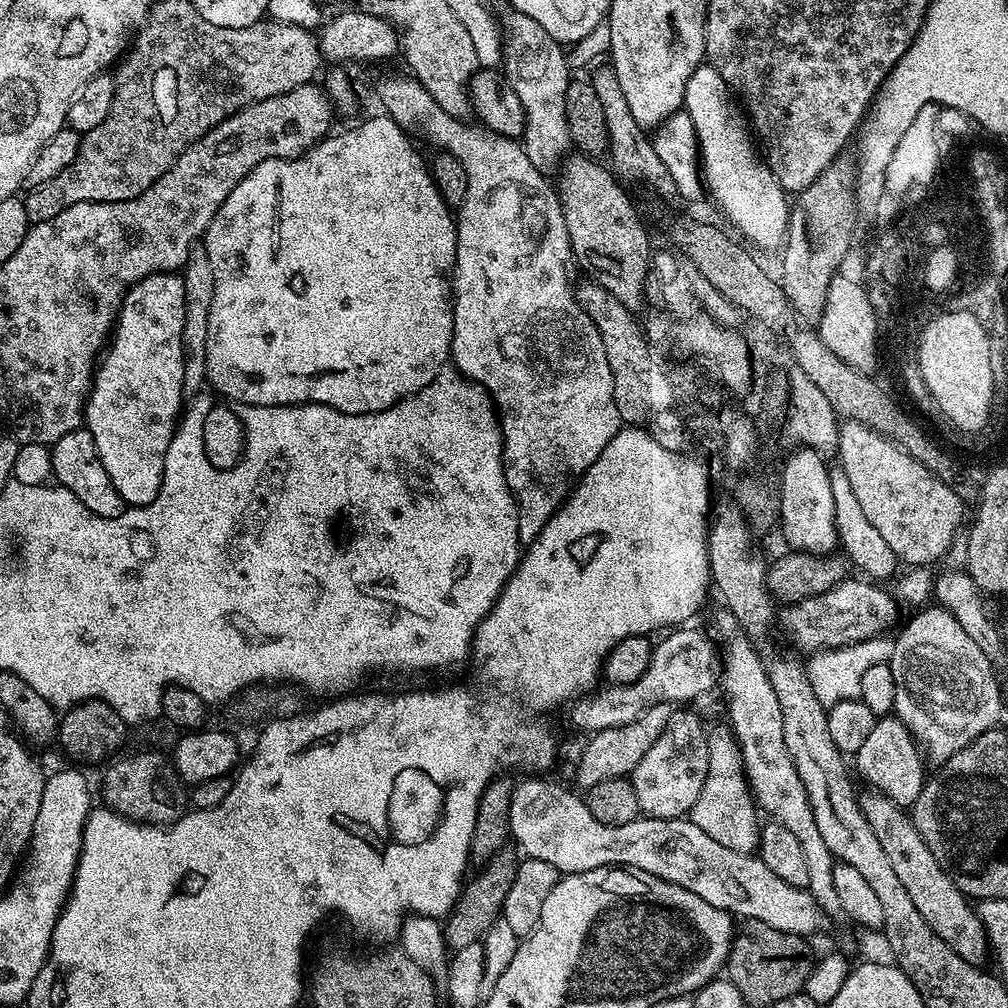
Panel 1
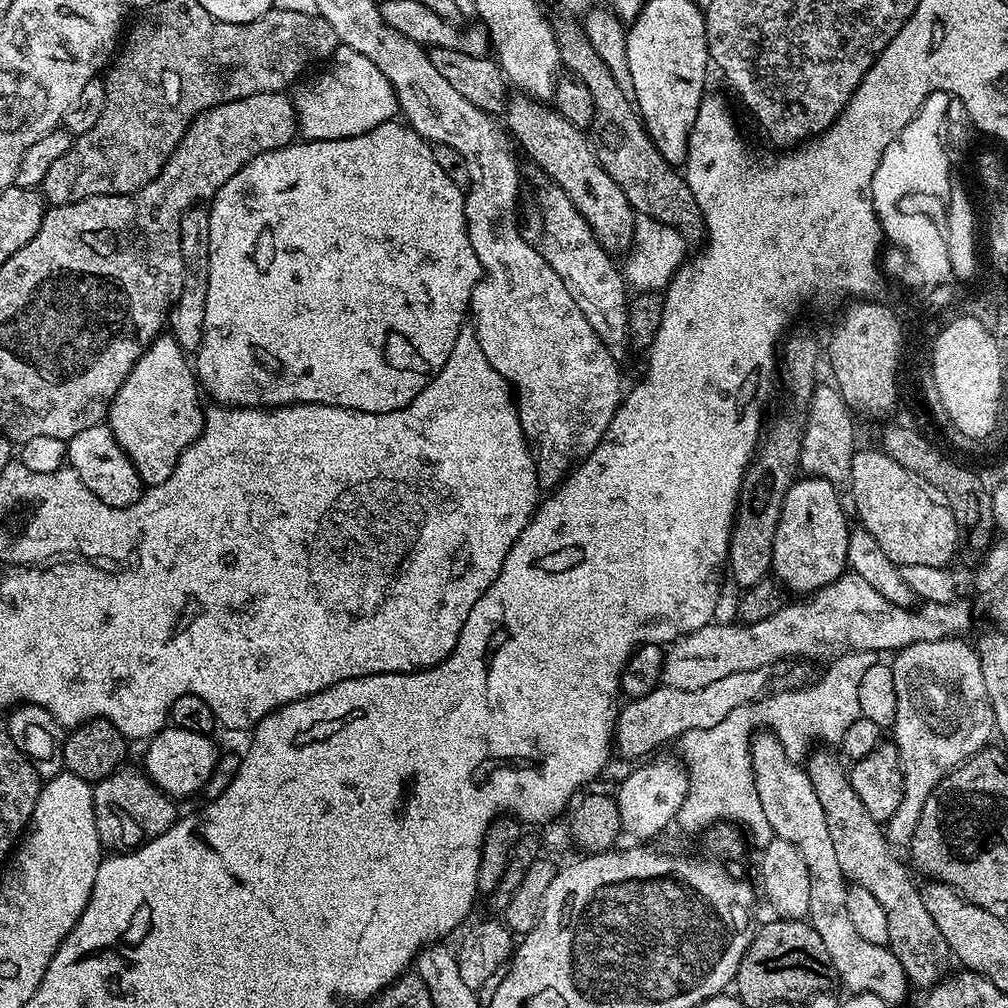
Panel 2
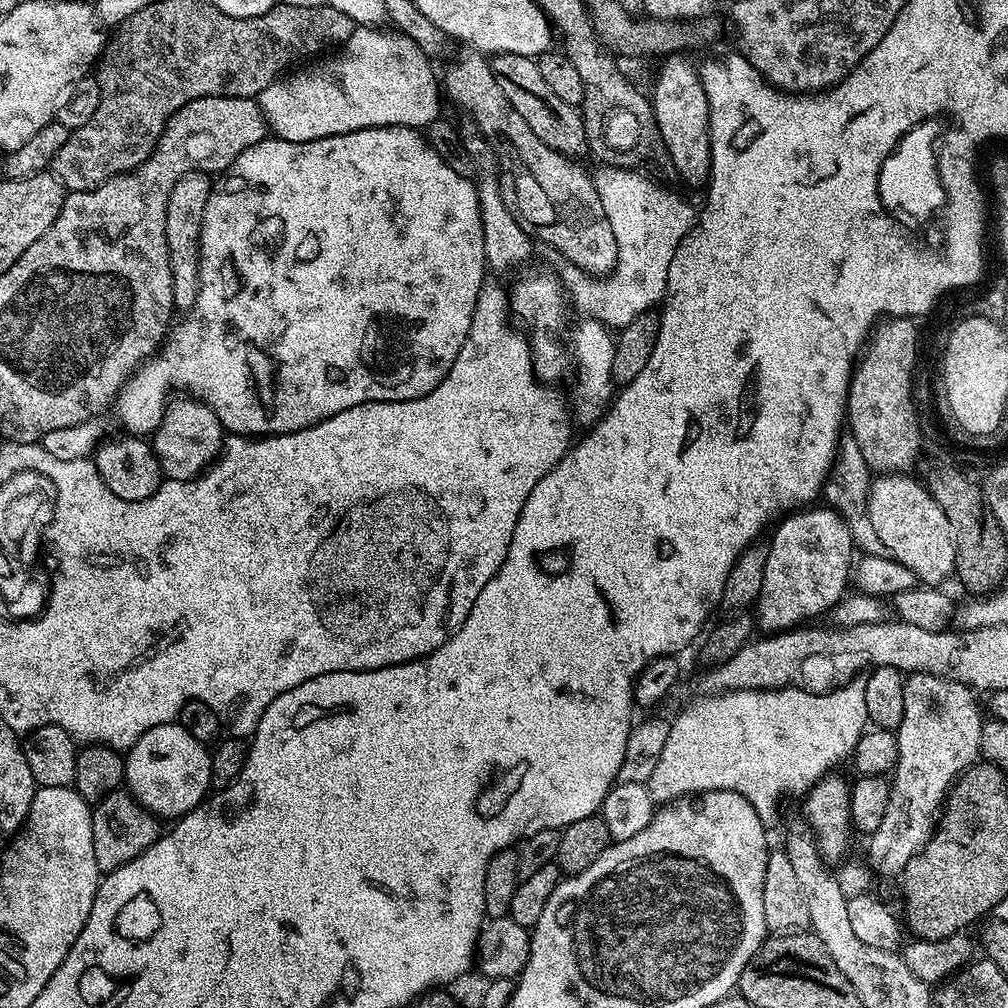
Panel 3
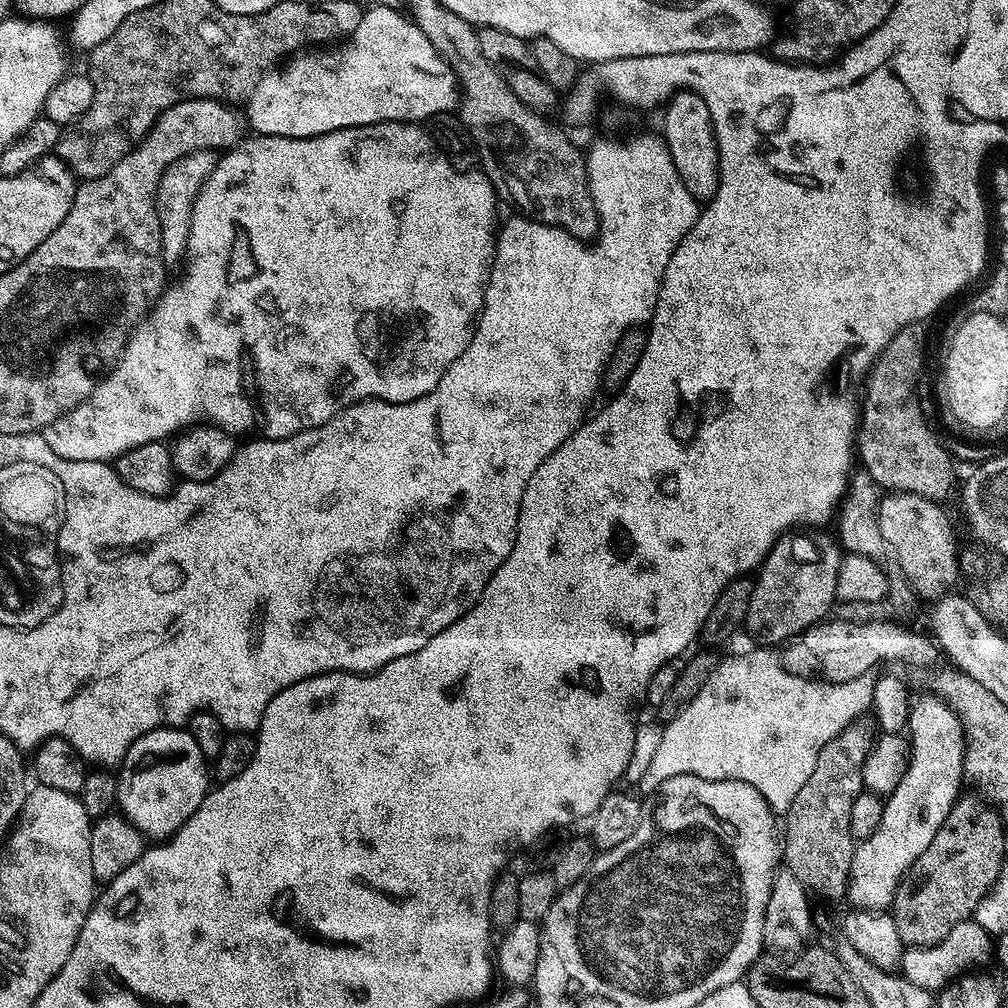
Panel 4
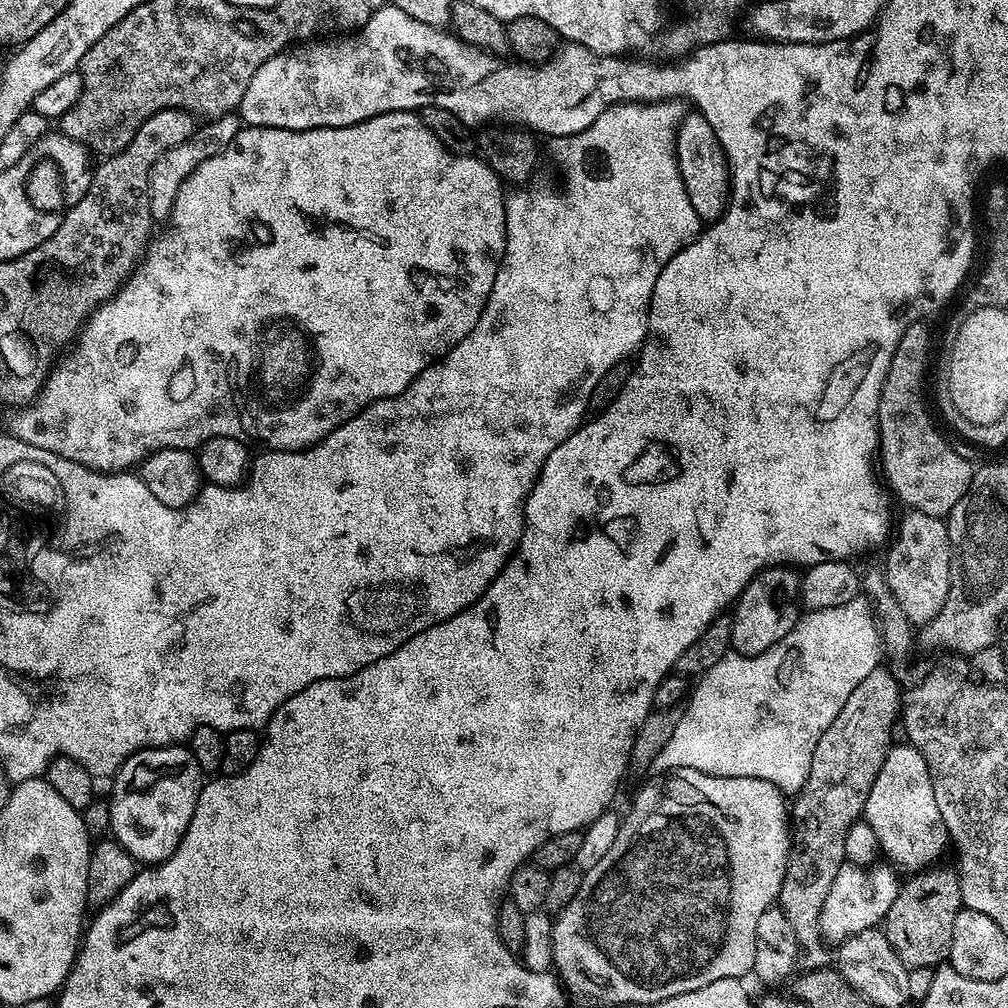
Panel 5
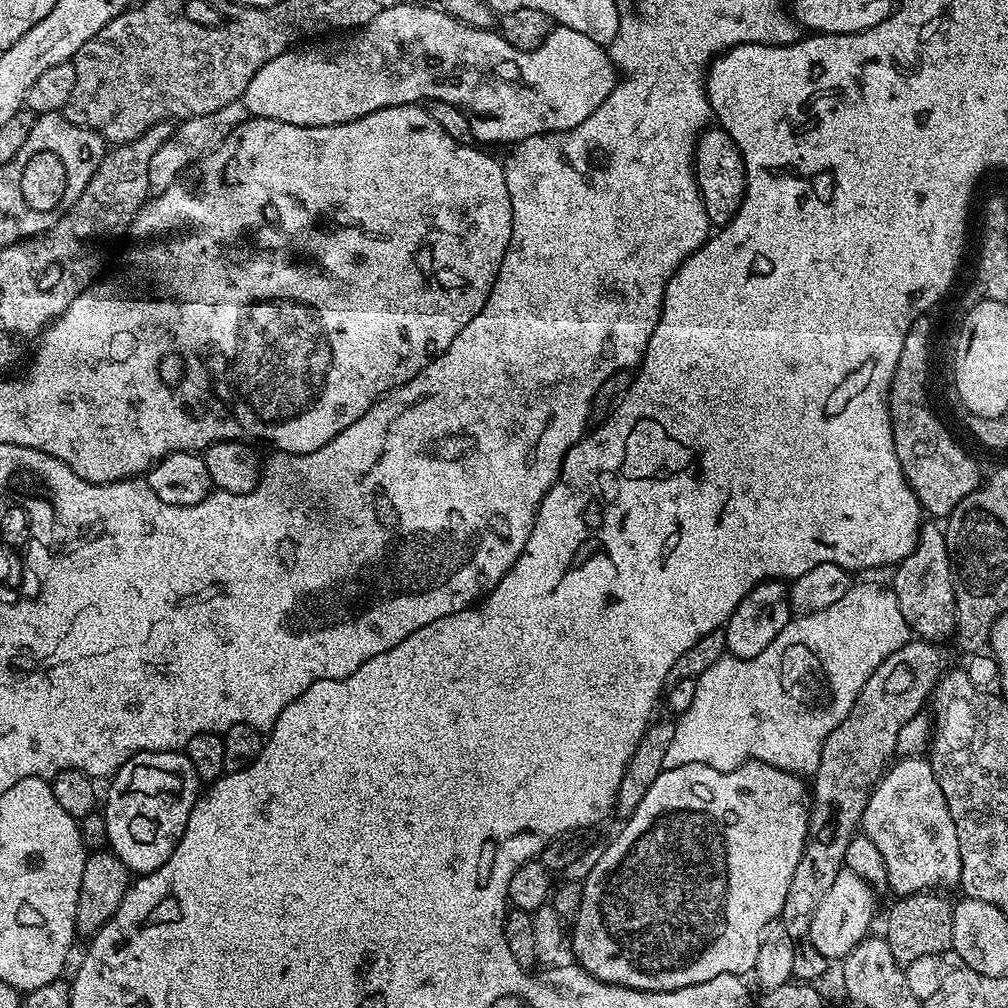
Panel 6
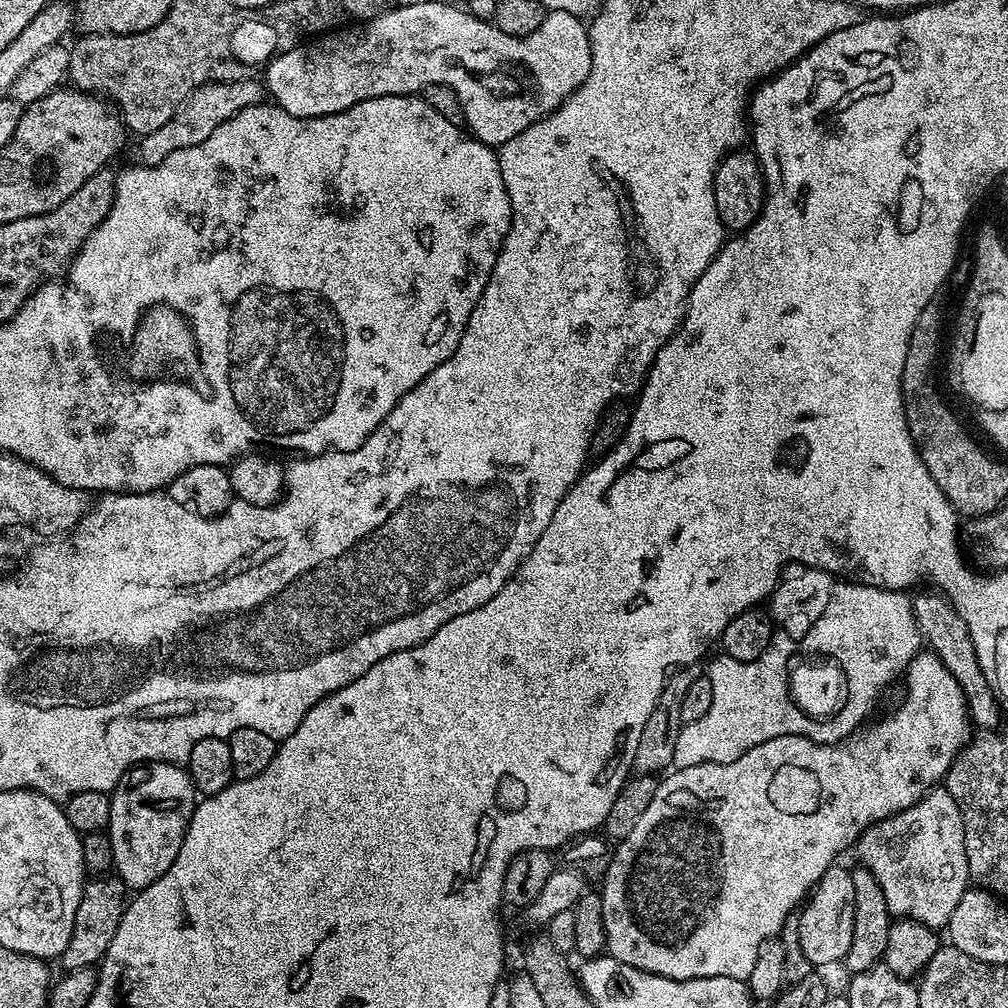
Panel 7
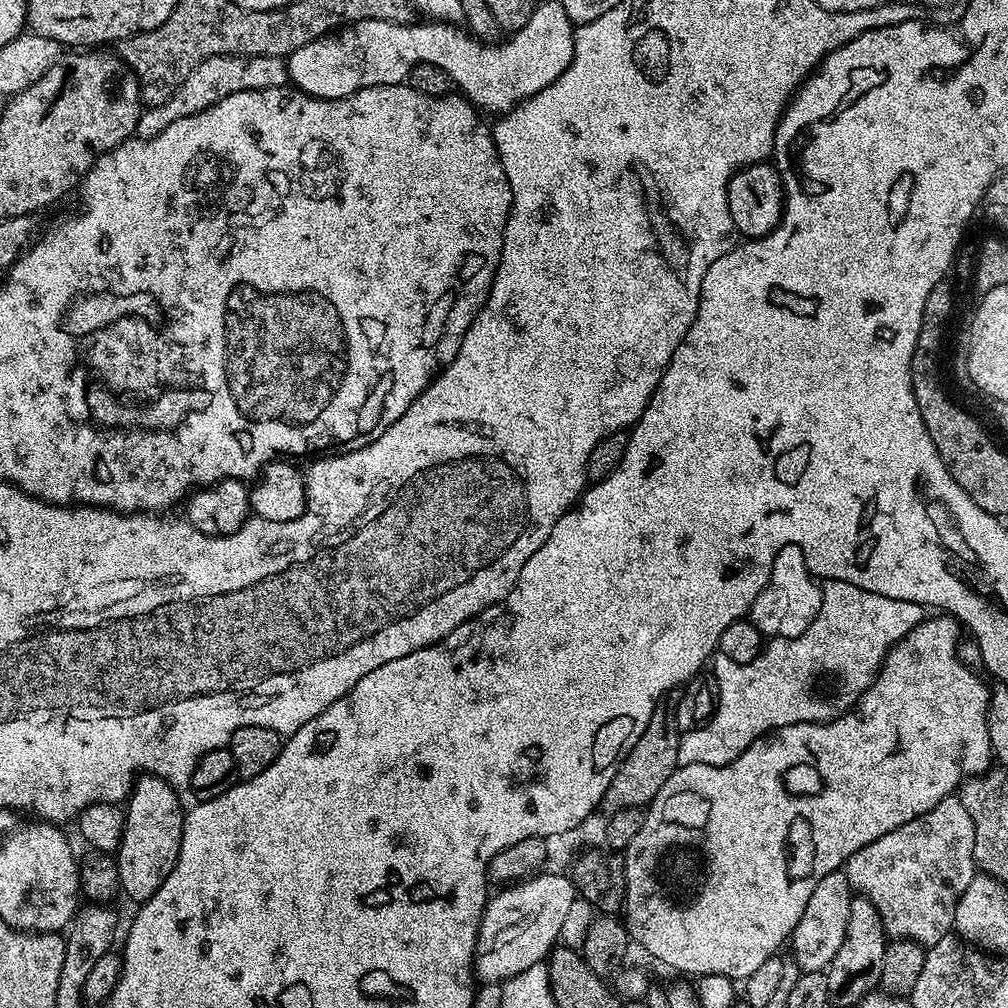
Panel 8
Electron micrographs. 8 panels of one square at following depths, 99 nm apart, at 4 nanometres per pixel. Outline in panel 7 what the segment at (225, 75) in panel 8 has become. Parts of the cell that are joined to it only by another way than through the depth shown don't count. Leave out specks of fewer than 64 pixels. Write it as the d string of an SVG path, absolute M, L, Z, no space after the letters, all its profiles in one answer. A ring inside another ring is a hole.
M245 78L242 80L209 82L203 84L201 88L195 88L191 96L169 118L166 126L139 137L141 156L139 159L145 164L162 162L162 158L174 154L174 150L182 150L186 146L196 146L198 142L206 142L206 138L210 138L210 134L214 134L214 130L222 122L226 122L231 116L238 114L238 110L246 110L246 106L265 103L265 85L259 79L256 80Z

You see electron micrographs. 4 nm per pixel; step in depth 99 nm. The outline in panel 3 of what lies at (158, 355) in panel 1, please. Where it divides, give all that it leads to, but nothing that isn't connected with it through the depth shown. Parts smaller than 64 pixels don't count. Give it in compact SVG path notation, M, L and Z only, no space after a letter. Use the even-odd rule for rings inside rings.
M180 398L184 400L169 399L165 409L164 417L160 419L160 425L156 431L151 433L150 443L152 450L158 462L160 463L160 471L169 480L195 480L207 469L220 454L220 449L224 446L226 433L224 428L218 422L218 418L214 414L214 410L210 410L208 404L203 404L195 398Z

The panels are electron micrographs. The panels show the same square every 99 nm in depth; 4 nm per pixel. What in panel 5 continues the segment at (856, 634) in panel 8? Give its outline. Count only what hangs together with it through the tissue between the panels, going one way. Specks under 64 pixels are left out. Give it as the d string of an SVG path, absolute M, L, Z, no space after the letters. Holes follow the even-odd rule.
M857 598L842 606L805 611L790 634L762 654L744 656L735 650L728 651L697 679L700 681L691 689L685 717L652 760L651 771L663 774L674 768L693 768L708 776L762 778L785 794L802 792L818 740L854 688L872 670L881 667L880 648L882 637L869 601Z

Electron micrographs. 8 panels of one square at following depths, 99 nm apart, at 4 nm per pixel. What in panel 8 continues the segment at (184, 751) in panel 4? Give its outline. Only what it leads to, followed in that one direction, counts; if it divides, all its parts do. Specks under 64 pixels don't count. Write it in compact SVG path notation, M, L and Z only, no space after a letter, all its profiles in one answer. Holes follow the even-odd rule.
M144 774L133 783L128 794L122 842L114 855L118 862L120 891L135 902L143 902L153 896L178 862L186 808L180 805L176 792L177 789L162 778Z

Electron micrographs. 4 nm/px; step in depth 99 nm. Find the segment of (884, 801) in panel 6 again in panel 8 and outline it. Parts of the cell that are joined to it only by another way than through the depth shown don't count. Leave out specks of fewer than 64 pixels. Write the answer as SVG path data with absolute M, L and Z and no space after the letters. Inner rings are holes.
M959 795L947 796L942 798L942 802L938 802L938 806L934 806L934 810L926 810L926 814L906 822L906 826L898 826L898 830L890 830L890 834L882 834L882 838L862 846L862 850L858 850L848 859L846 871L848 881L852 884L853 893L865 896L874 904L874 910L878 910L878 914L882 918L884 932L889 938L892 940L913 940L915 944L925 946L937 944L942 942L942 938L946 938L953 931L954 910L958 906L958 898L962 898L966 886L970 886L970 882L978 875L976 859L974 858L974 821L970 818L966 806L962 806Z

